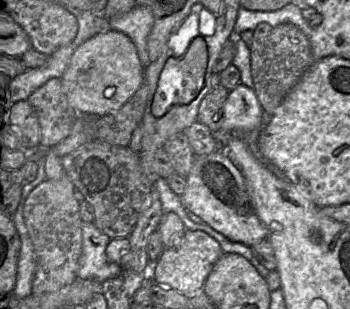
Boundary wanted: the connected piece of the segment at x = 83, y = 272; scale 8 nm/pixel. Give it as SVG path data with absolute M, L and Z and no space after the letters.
M82 222L82 253L79 258L77 278L104 281L118 276L119 264L110 261L105 249L111 238L102 234L93 223Z

